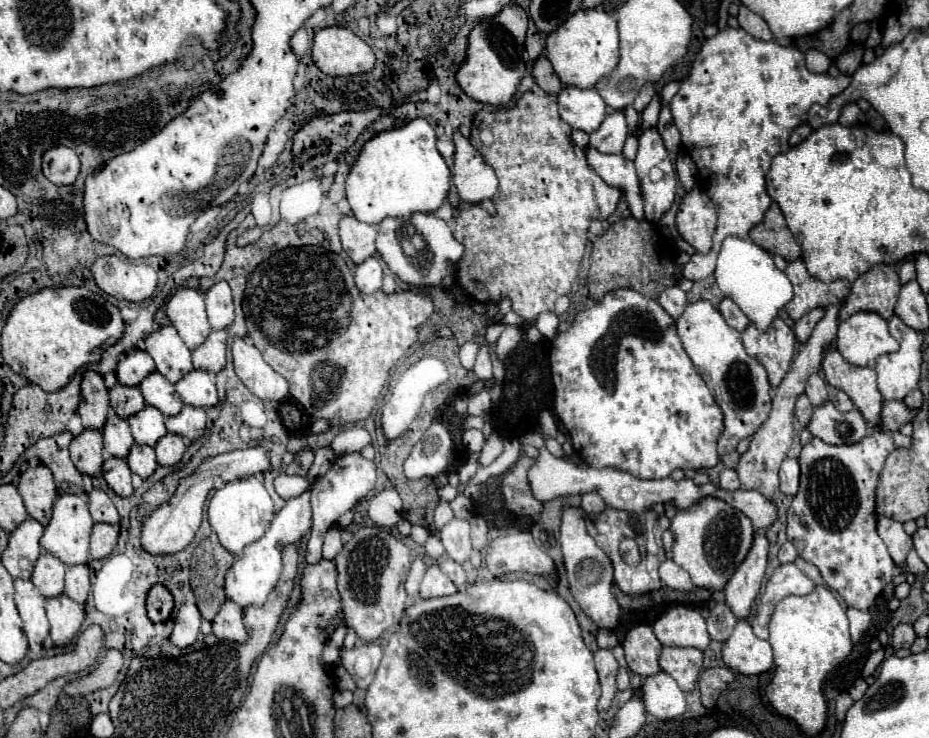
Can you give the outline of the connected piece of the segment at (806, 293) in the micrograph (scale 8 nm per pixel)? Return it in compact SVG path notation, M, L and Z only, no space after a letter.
M794 260L784 270L788 280L794 286L794 298L784 306L786 314L796 322L800 320L808 310L818 306L828 306L830 300L838 298L844 300L844 296L850 292L848 280L834 280L832 284L824 284L806 272L806 264L802 260Z

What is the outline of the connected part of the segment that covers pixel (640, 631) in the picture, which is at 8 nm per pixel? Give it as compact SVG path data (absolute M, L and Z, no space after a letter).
M646 624L634 626L624 642L622 642L624 654L626 654L626 662L628 668L634 674L640 674L642 678L648 678L652 674L656 674L660 670L658 666L658 656L662 650L662 644L658 642L658 638L654 636L652 628Z

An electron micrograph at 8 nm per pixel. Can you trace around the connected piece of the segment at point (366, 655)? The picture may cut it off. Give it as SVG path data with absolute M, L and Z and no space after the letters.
M362 644L352 650L340 650L340 664L348 670L358 688L366 690L374 680L378 664L382 660L382 648L378 644Z

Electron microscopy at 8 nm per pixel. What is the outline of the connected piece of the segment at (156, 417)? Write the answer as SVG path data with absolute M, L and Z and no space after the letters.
M146 406L138 414L132 414L128 418L128 424L132 428L134 440L146 446L154 446L158 438L162 438L168 432L164 426L164 414L154 406Z

